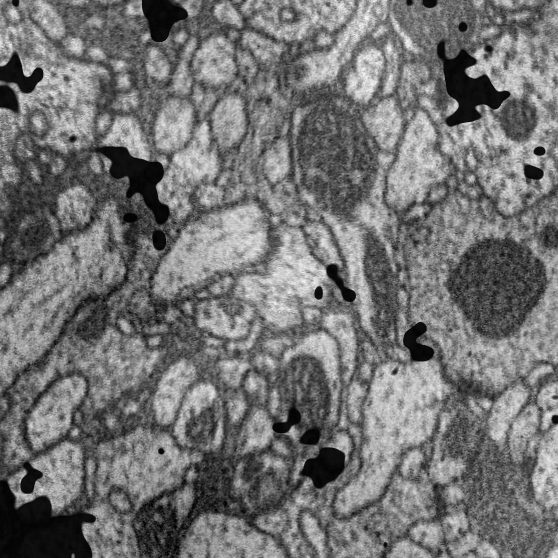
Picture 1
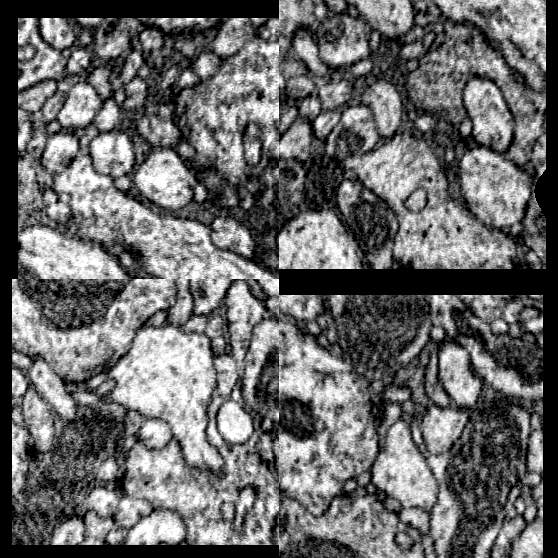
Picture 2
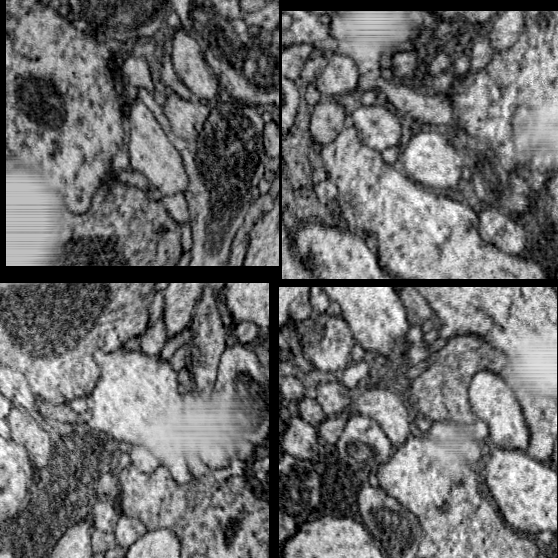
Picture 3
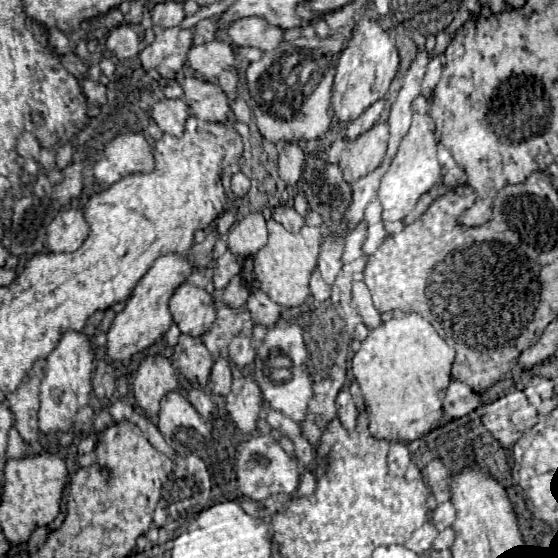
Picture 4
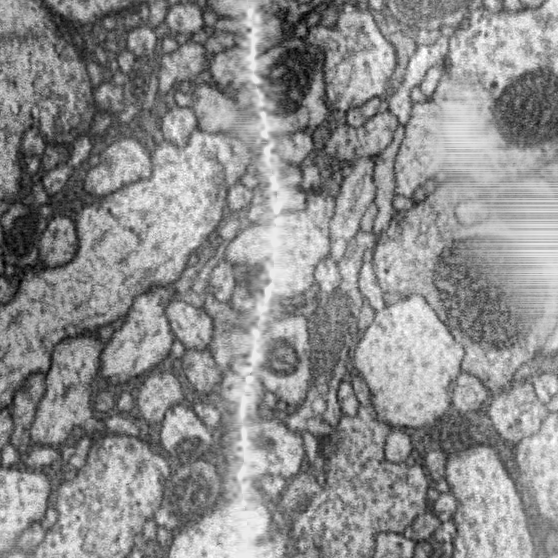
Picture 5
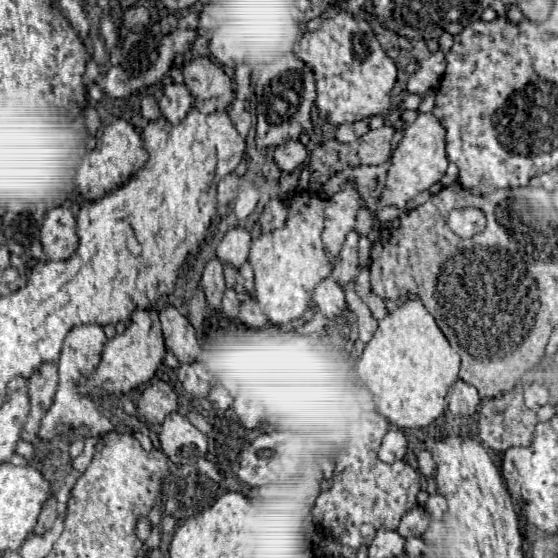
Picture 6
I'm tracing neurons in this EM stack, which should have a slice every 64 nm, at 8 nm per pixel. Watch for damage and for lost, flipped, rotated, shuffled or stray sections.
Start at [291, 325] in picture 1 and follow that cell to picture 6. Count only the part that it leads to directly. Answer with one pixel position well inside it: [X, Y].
[287, 265]

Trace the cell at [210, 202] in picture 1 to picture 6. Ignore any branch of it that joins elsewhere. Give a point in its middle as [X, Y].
[227, 190]

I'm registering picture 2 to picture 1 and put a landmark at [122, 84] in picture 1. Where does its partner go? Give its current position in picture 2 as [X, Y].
[164, 115]

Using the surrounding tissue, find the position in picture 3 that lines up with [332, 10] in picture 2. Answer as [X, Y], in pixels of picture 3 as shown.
[315, 312]

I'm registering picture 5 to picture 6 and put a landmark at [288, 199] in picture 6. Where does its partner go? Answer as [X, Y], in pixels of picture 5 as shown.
[297, 188]

